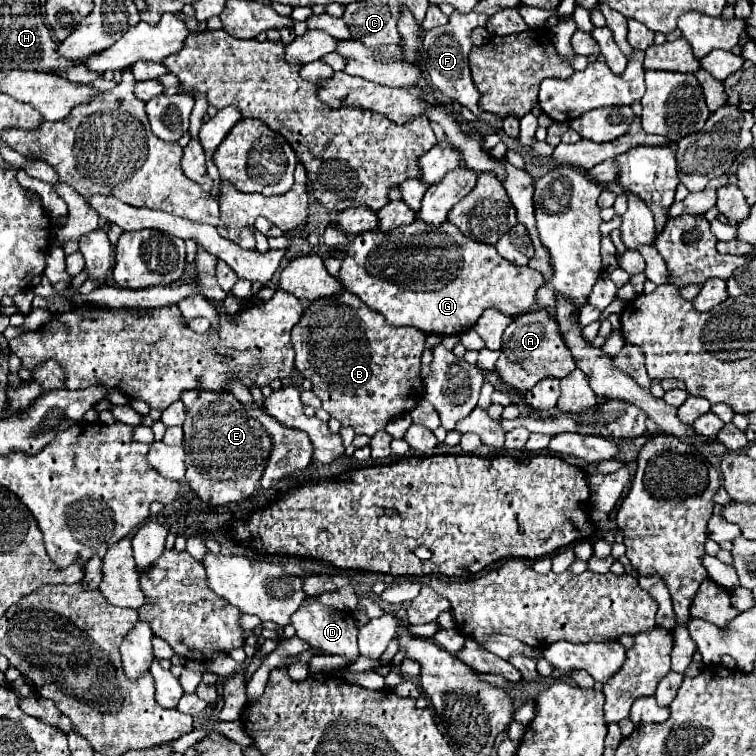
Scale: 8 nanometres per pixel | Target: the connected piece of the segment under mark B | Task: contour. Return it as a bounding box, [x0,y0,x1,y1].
[292,291,426,437]

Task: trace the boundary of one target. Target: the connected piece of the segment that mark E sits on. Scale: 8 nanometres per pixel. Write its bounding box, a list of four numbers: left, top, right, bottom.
[180,389,272,505]

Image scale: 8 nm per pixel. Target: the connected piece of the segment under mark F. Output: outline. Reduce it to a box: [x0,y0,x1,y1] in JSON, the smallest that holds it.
[422,11,502,129]

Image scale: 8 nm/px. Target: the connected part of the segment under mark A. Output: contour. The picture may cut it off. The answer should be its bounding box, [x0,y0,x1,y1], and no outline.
[496,309,576,395]

